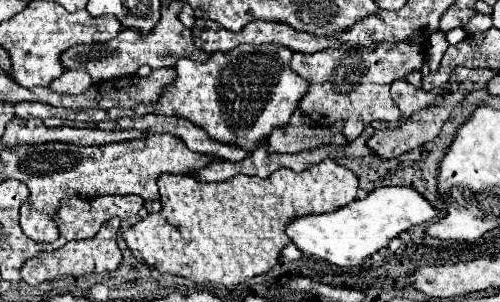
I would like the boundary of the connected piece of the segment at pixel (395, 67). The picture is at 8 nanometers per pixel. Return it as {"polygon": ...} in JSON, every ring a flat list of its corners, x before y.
{"polygon":[[380,43,372,47,350,49,348,45,316,51,310,55,294,53,290,67,308,81,308,91,300,99,298,109,320,125,344,123,344,135,354,141,372,121,398,121,400,109,390,99,390,85,414,69,422,69,424,47,418,43]]}

